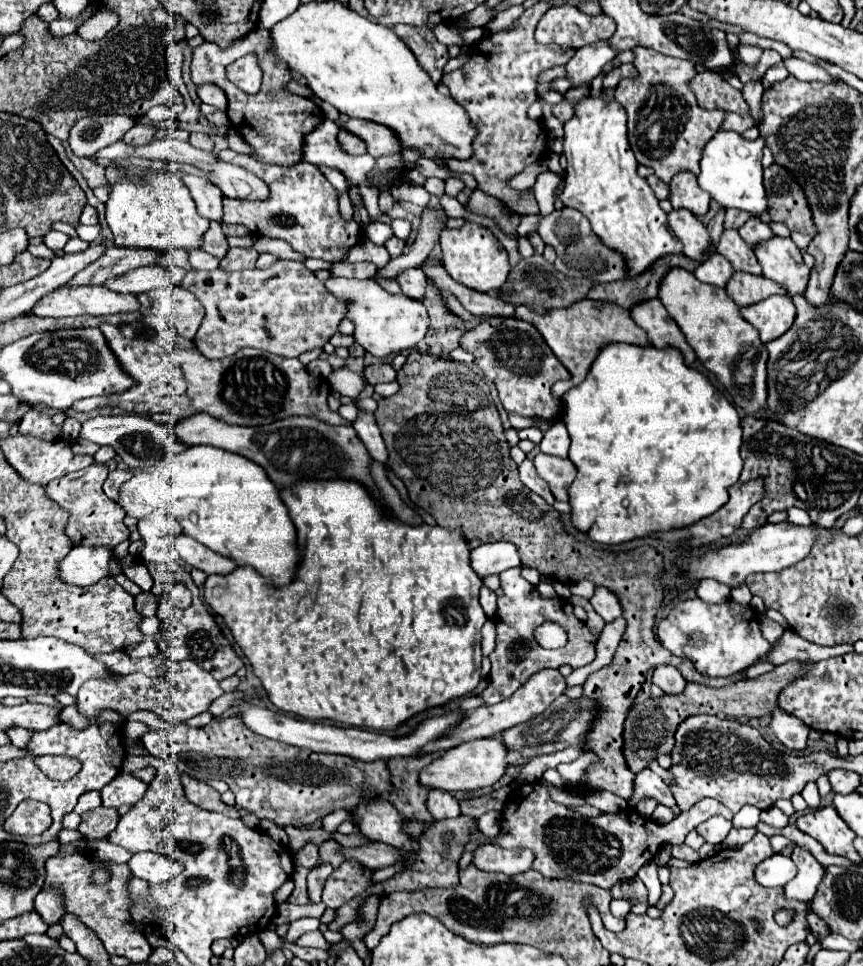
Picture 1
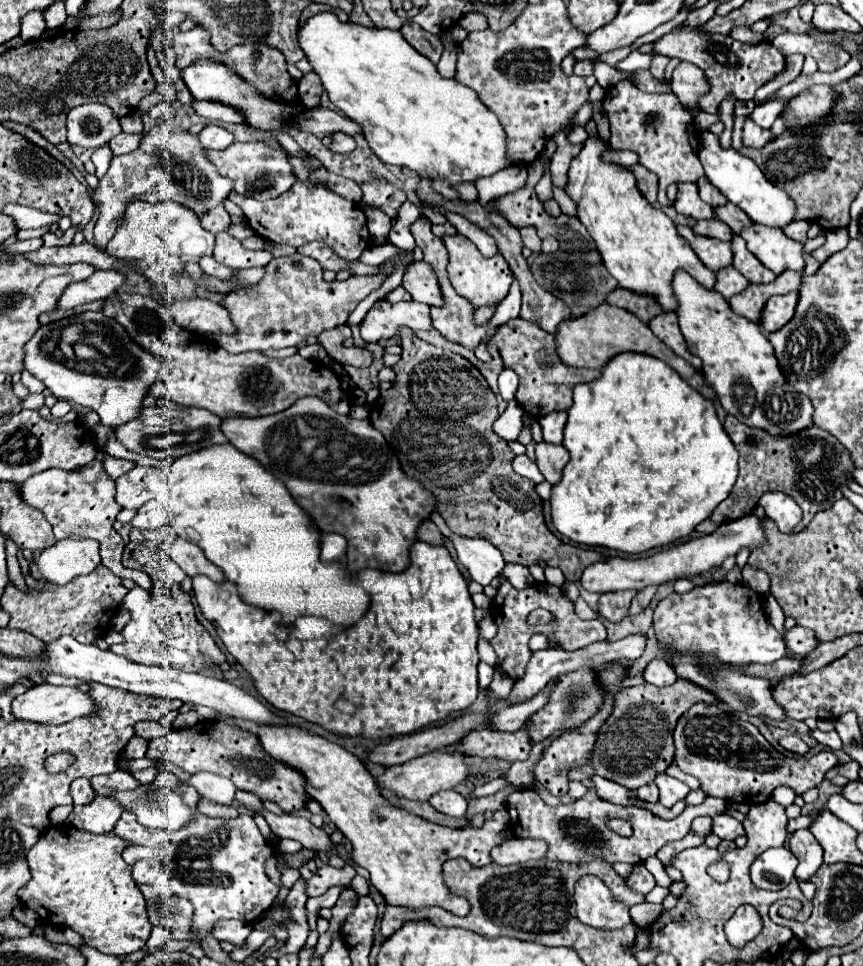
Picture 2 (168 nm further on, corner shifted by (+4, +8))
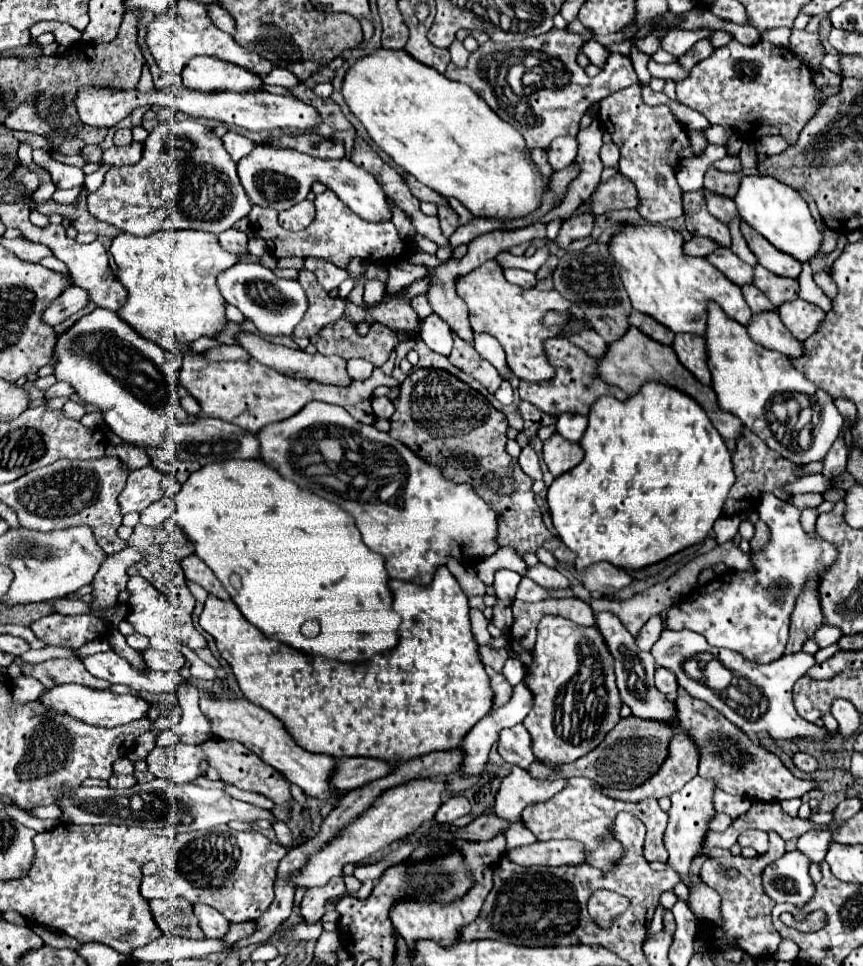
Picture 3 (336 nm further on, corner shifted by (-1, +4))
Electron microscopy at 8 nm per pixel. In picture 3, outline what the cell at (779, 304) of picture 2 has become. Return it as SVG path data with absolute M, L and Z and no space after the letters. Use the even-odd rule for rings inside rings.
M801 298L791 300L791 302L783 302L777 310L779 310L781 322L785 324L785 328L801 342L805 338L809 338L809 334L813 334L813 330L817 330L819 322L825 316L825 312L819 306L805 302Z

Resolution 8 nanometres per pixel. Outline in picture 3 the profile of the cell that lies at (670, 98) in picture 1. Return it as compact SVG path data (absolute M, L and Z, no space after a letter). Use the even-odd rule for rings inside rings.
M629 86L601 100L599 122L621 150L619 172L631 178L641 192L641 206L637 206L639 214L651 224L661 224L665 220L683 216L683 190L677 184L675 174L681 160L681 150L689 146L689 136L683 124L671 112L671 108L665 104L643 104L639 86ZM659 180L663 180L663 184L659 184Z

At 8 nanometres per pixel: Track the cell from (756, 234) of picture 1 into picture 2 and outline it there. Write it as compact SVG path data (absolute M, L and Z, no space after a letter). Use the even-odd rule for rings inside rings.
M726 202L724 206L714 208L714 214L716 214L724 224L728 224L734 234L738 234L744 226L752 226L750 218L748 218L736 204L732 204L732 202Z

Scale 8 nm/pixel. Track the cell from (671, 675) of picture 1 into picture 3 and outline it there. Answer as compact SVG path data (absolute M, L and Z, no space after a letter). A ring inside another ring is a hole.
M657 668L655 670L655 686L665 696L675 696L677 694L677 688L679 688L675 674L669 672L669 670L665 670L665 668Z

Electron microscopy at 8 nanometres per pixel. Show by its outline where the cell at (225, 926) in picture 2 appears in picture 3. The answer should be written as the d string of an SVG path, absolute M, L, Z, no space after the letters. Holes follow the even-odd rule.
M193 904L193 910L195 910L195 914L199 918L199 926L203 928L207 938L219 938L219 932L221 932L221 936L225 936L225 932L229 932L229 920L225 920L211 906Z

